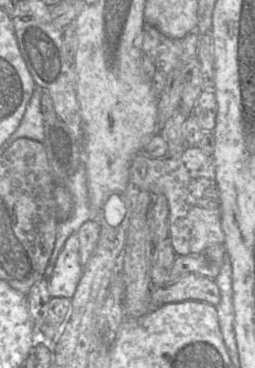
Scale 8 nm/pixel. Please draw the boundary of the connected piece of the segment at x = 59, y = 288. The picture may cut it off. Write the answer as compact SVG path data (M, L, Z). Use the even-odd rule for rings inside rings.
M77 233L65 242L48 279L48 291L53 297L72 299L82 277L83 266L80 261L80 242Z

